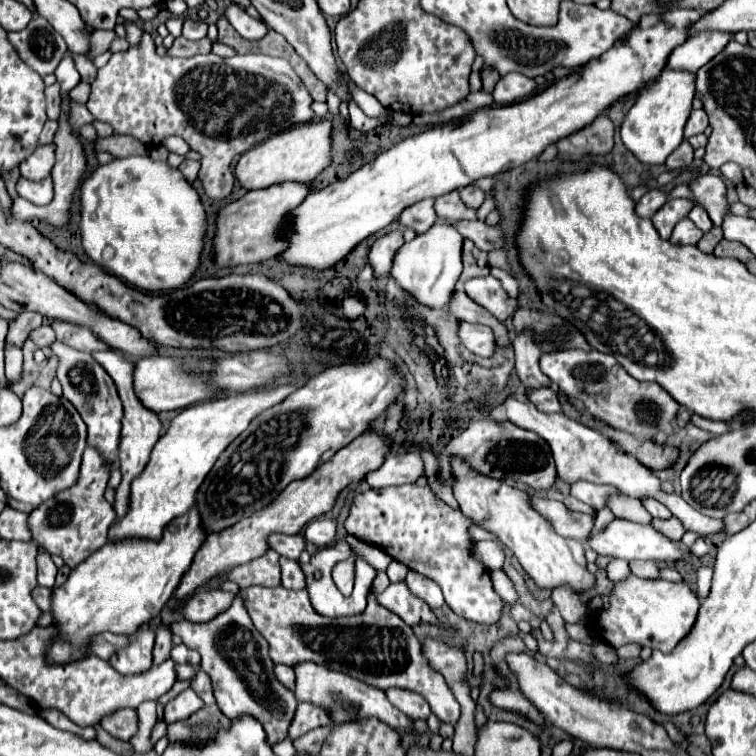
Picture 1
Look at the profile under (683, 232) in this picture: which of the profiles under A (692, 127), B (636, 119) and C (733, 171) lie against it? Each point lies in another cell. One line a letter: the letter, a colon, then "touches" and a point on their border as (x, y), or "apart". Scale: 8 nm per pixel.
A: apart
B: apart
C: apart

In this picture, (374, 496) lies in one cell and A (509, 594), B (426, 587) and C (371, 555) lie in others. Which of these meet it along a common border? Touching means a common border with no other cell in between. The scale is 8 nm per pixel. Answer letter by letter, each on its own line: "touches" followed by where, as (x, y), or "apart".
A: touches (495, 589)
B: touches (431, 580)
C: touches (372, 544)

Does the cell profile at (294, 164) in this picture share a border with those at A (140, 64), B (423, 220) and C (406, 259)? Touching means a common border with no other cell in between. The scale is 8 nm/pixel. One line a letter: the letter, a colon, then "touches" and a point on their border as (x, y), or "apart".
A: touches (274, 134)
B: apart
C: apart

